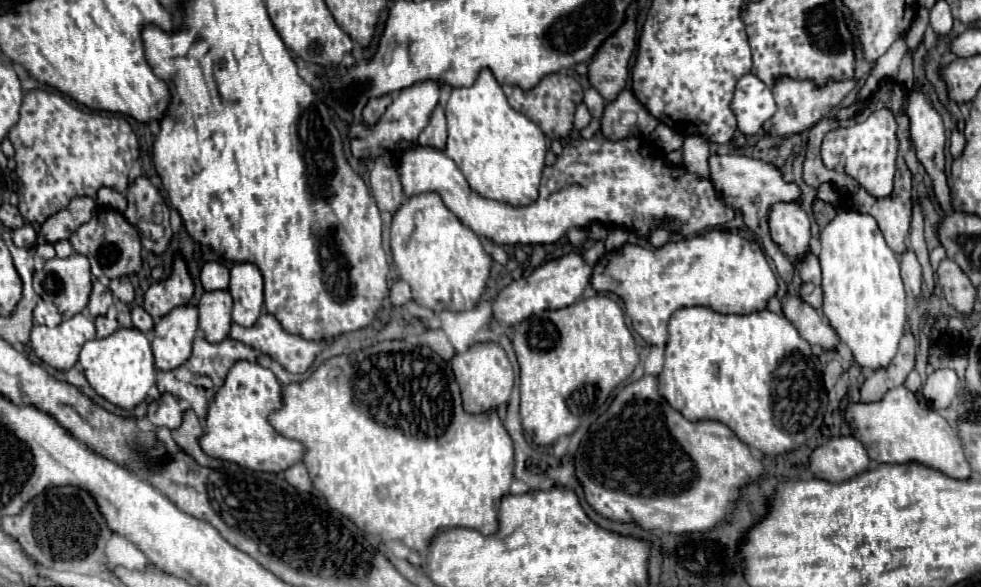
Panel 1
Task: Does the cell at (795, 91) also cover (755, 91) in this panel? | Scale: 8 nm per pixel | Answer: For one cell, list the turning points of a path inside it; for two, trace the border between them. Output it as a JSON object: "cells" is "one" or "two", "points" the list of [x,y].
{"cells":"two","points":[[761,132],[763,124],[777,111],[777,103],[773,96],[772,87]]}

